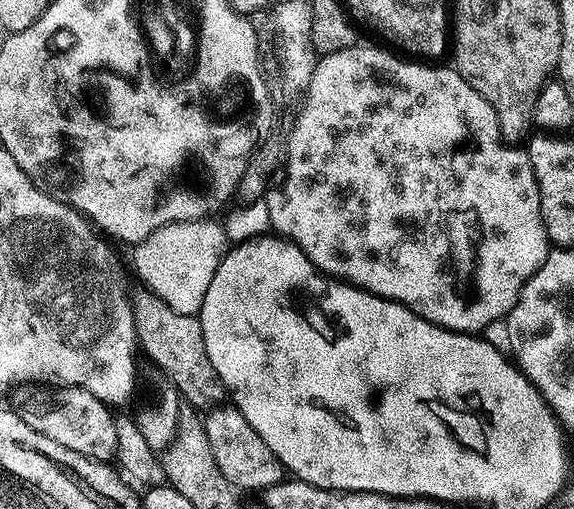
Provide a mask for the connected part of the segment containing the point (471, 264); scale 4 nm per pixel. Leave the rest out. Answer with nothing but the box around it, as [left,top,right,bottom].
[265,44,552,334]

